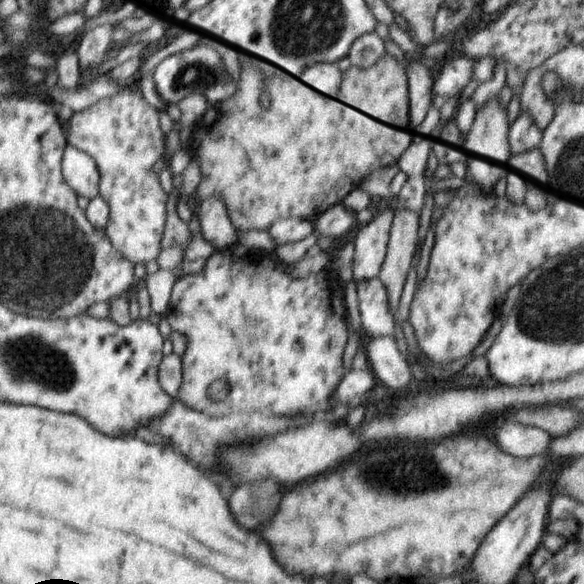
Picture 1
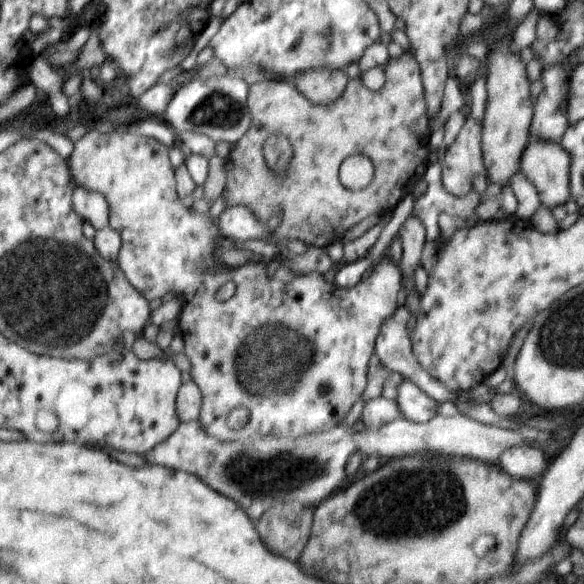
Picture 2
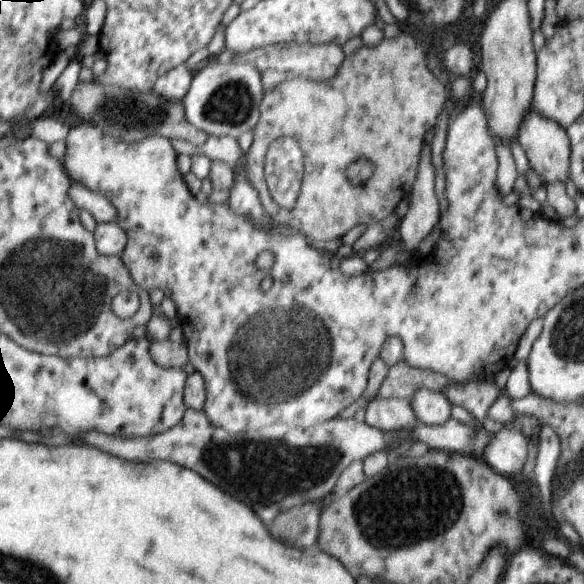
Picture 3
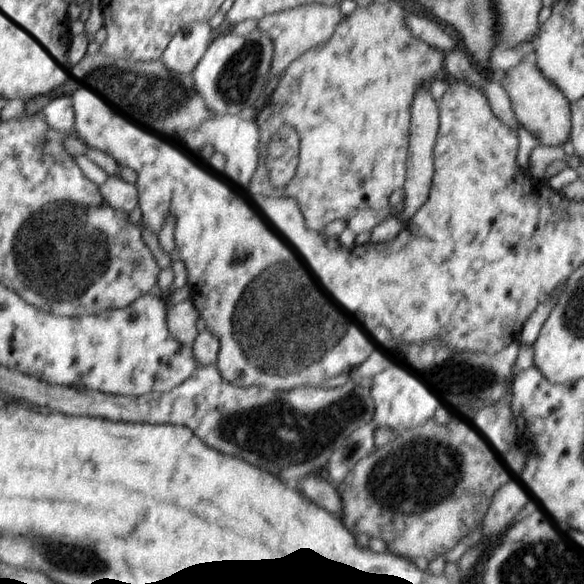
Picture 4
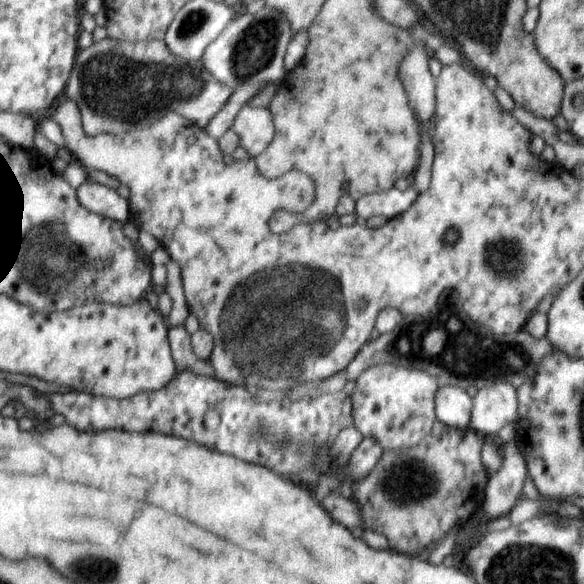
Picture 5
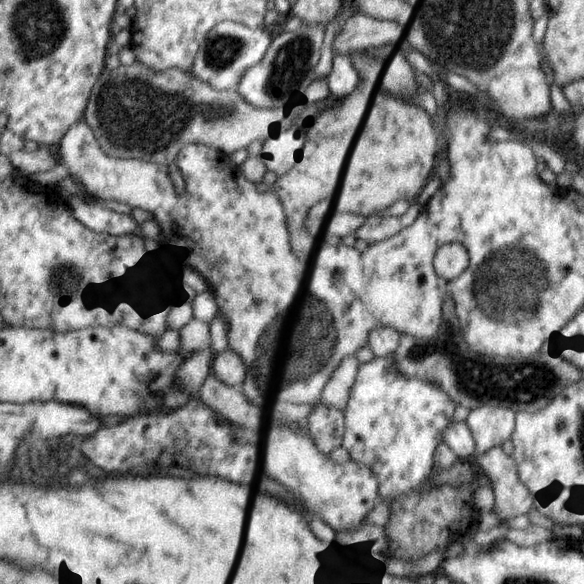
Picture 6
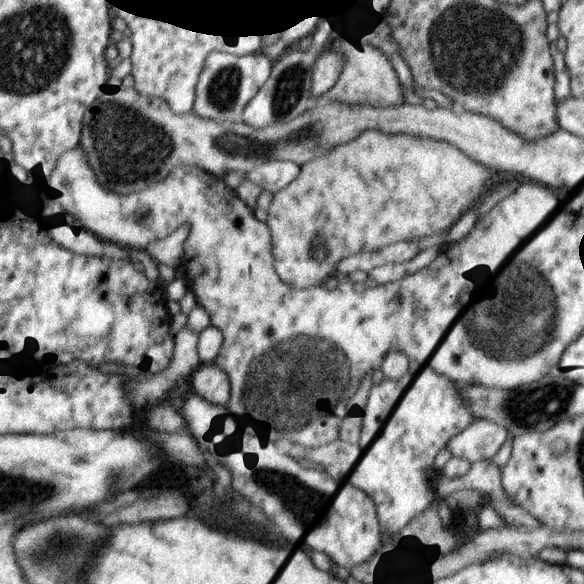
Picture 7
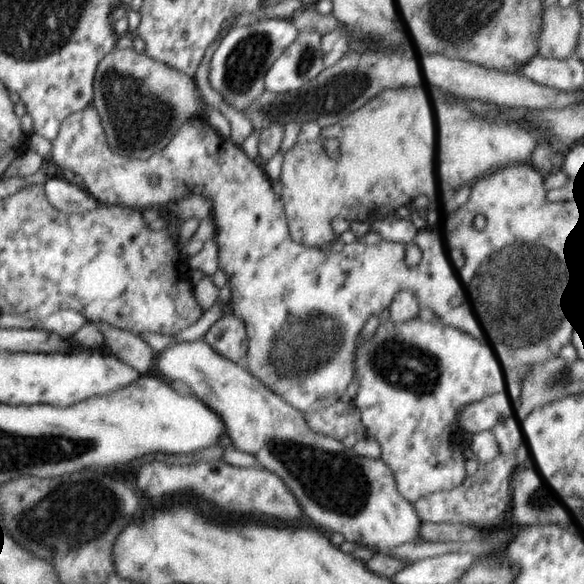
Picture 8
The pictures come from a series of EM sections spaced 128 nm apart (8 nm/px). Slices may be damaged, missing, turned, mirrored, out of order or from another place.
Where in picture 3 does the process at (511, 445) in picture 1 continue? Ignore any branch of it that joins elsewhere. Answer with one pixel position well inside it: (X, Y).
(507, 453)

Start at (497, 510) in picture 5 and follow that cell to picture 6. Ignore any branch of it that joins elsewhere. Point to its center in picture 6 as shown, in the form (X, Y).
(513, 499)

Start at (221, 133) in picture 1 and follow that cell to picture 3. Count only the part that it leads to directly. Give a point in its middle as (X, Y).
(384, 100)

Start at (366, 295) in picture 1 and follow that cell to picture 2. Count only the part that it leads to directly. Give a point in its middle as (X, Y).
(393, 347)

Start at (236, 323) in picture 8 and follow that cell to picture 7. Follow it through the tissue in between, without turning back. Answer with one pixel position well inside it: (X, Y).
(209, 382)

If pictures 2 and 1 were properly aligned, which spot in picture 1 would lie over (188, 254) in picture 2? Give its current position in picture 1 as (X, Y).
(177, 222)

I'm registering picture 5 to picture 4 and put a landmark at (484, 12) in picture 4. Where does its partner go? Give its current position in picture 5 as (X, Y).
(476, 2)

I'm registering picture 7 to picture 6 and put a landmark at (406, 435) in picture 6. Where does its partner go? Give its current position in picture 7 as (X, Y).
(401, 460)

